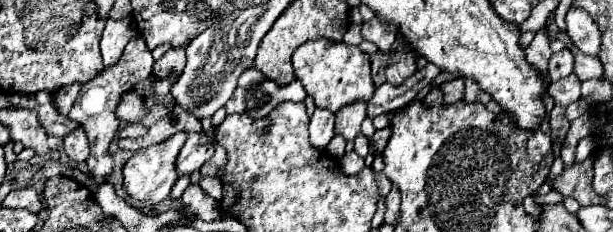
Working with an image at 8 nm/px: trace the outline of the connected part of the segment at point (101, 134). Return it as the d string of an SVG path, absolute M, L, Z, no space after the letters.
M141 35L133 37L127 47L125 47L125 53L121 55L121 59L105 69L101 75L97 75L93 81L85 83L81 87L81 93L77 95L71 111L69 111L69 117L75 119L75 121L81 121L83 127L85 127L85 133L89 137L89 145L91 145L91 159L87 161L89 165L89 177L93 179L93 185L101 185L107 181L107 177L113 173L115 169L115 163L113 163L113 157L109 153L109 143L111 139L115 137L115 133L119 131L119 117L115 115L115 105L119 105L119 99L123 95L123 91L131 91L139 81L147 79L151 75L151 69L153 69L153 57L151 57L151 51L147 49L145 45L145 39Z

